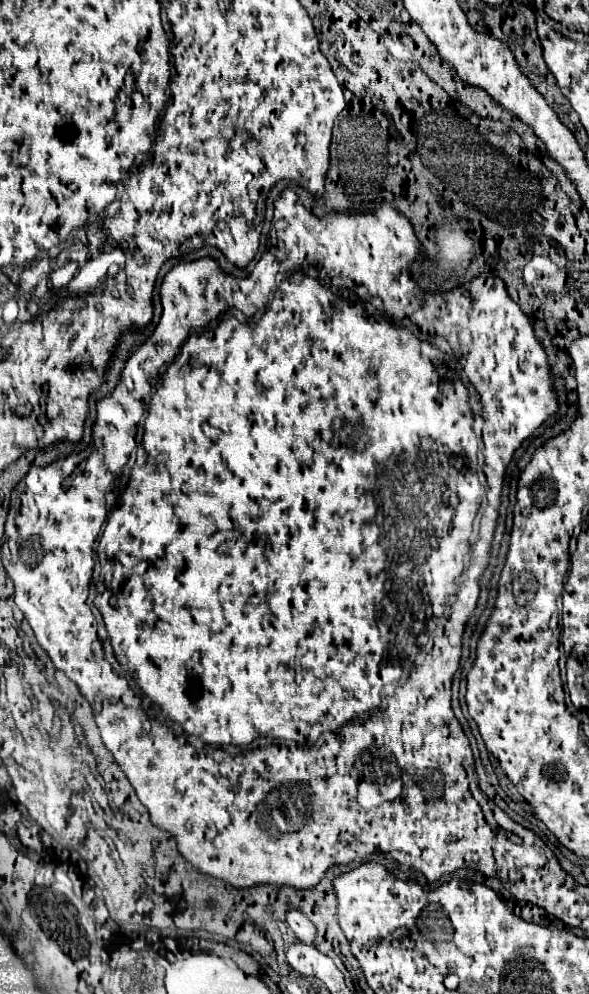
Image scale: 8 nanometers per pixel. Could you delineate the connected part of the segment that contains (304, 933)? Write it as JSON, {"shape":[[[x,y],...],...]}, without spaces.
{"shape":[[[288,910],[286,914],[286,922],[292,928],[292,932],[296,934],[298,940],[304,942],[316,942],[316,926],[298,910]]]}

